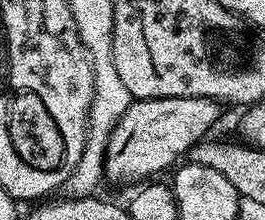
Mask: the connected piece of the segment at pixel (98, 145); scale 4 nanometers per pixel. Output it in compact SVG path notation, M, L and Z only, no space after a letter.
M113 18L110 20L79 20L77 30L81 42L87 48L87 55L91 57L91 70L93 73L93 91L91 93L91 109L87 115L87 141L85 150L81 154L81 162L69 174L65 185L68 197L89 196L96 190L99 179L104 179L103 159L107 153L107 143L113 134L113 126L121 122L121 114L131 104L133 97L129 90L125 90L125 82L117 74L117 66L113 66L113 54L107 56L107 48L113 50Z

